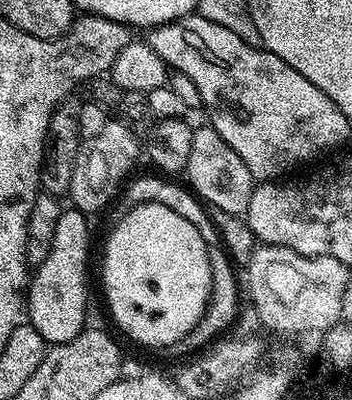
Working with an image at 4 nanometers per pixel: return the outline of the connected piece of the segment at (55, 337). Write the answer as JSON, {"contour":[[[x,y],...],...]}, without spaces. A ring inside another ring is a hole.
{"contour":[[[76,209],[62,210],[59,225],[55,225],[55,241],[51,241],[51,253],[32,272],[31,282],[27,287],[27,319],[33,328],[43,337],[46,344],[66,343],[80,331],[86,330],[85,310],[89,307],[89,287],[85,284],[85,270],[89,267],[89,223],[84,211]]]}

